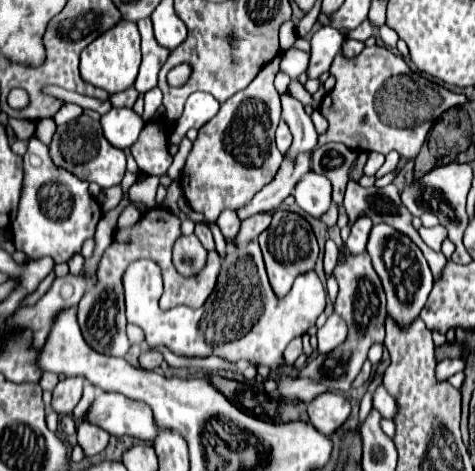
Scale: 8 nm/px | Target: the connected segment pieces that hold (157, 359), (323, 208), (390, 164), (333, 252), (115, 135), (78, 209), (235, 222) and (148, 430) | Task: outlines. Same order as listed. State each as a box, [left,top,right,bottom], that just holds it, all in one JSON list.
[[139,350,163,370],[295,172,333,218],[375,150,399,178],[325,240,339,276],[101,108,145,150],[11,136,101,264],[217,210,241,240],[87,392,157,442]]

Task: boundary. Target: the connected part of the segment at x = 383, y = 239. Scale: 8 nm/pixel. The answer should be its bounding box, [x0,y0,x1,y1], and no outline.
[367,224,433,328]

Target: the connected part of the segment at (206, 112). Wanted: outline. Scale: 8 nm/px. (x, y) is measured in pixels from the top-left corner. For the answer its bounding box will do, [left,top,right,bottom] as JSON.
[169,92,220,146]

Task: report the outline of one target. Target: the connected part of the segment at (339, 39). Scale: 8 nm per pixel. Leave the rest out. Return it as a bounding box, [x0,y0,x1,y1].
[307,26,343,78]

